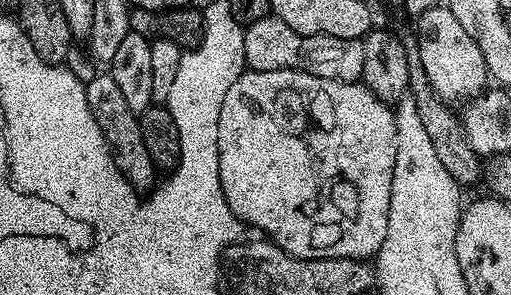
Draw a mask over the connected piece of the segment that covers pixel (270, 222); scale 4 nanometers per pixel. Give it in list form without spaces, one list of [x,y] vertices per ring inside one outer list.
[[[302,69],[279,71],[255,71],[241,73],[235,83],[223,95],[223,111],[219,111],[219,179],[227,207],[246,226],[262,229],[264,236],[293,257],[314,261],[320,257],[363,261],[376,258],[387,235],[387,215],[391,207],[391,179],[397,150],[397,119],[394,110],[378,99],[367,86],[355,81],[319,79]]]

